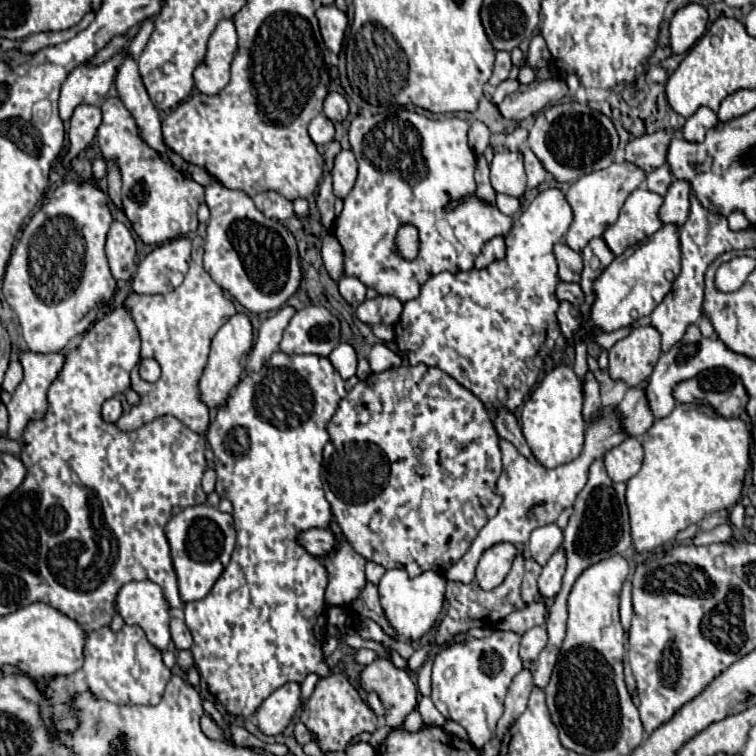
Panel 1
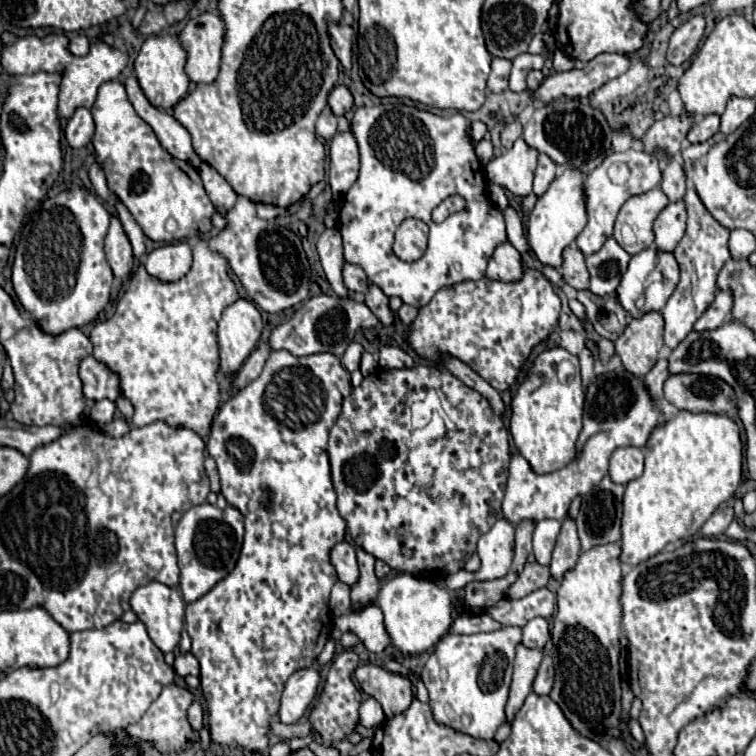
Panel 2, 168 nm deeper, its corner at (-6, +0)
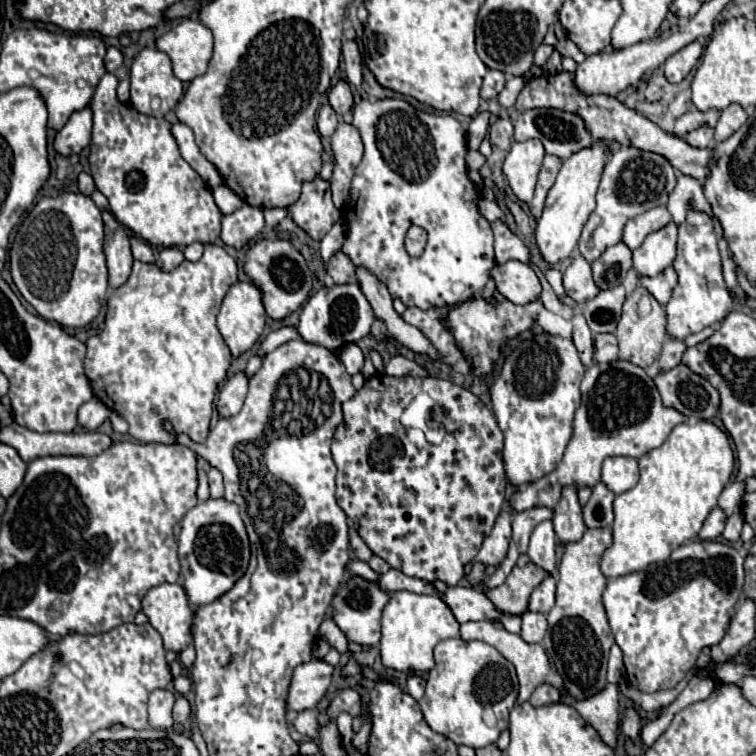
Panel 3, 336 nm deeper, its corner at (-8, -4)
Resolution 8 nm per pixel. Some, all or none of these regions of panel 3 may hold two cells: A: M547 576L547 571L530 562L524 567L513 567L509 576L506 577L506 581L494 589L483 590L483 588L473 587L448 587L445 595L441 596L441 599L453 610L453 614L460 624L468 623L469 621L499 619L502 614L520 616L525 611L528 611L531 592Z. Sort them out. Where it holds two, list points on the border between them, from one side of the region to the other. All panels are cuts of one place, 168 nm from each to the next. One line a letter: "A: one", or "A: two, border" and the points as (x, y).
A: two, border (484, 590), (486, 598), (501, 614)

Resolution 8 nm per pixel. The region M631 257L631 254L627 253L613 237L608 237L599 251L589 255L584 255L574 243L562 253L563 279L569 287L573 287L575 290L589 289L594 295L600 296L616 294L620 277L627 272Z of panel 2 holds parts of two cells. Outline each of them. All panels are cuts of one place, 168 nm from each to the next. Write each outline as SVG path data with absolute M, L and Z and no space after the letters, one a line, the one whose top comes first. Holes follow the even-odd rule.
M608 237L599 251L585 256L590 274L589 291L600 296L616 294L620 277L627 272L631 254L613 237Z
M576 244L569 245L562 253L563 279L575 290L588 289L590 274L586 266L586 256Z

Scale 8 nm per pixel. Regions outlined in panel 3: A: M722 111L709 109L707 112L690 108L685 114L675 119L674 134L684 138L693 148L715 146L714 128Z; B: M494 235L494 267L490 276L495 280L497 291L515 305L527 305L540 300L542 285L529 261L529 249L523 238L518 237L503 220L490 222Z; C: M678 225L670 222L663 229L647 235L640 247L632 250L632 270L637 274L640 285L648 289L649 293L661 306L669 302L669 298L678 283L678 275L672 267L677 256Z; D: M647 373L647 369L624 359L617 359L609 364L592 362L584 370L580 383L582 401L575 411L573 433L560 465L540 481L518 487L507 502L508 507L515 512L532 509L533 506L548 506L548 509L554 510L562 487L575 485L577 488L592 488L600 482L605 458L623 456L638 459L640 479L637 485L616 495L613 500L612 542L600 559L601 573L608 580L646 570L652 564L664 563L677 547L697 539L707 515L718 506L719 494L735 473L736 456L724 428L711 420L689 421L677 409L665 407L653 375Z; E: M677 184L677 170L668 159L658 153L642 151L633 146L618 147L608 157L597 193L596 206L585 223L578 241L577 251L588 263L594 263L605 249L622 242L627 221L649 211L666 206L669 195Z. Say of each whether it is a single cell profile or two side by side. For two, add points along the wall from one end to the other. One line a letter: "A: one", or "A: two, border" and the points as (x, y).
A: two, border (713, 128), (708, 125), (698, 126), (689, 130), (684, 135), (684, 138)
B: two, border (530, 264), (510, 259), (501, 264), (494, 265)
C: two, border (671, 266), (667, 266), (654, 276), (647, 276), (640, 280)
D: two, border (688, 421), (677, 424), (661, 444), (651, 448), (638, 459)
E: one

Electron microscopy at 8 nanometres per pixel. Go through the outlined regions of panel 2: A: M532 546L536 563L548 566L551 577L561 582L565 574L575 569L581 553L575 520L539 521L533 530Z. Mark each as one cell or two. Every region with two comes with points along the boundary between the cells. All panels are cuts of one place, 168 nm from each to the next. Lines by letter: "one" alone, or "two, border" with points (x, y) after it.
A: two, border (561, 522), (554, 544), (548, 565)

